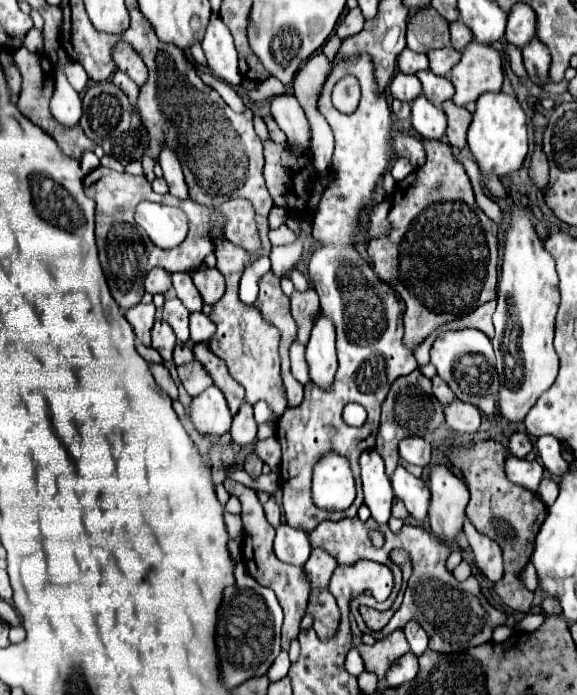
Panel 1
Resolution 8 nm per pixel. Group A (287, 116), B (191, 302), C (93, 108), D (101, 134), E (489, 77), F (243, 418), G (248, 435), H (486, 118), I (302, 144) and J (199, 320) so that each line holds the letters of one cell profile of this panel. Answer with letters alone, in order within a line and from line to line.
A I
B
C D
E
F G
H
J

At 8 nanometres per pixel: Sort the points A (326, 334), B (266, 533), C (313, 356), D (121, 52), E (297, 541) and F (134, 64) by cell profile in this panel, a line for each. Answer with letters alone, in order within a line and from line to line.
A C
B
D F
E

